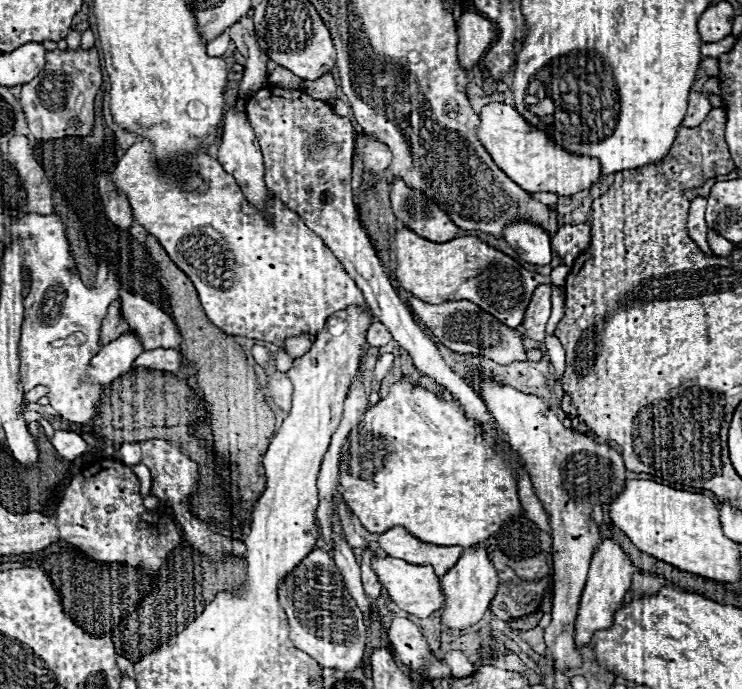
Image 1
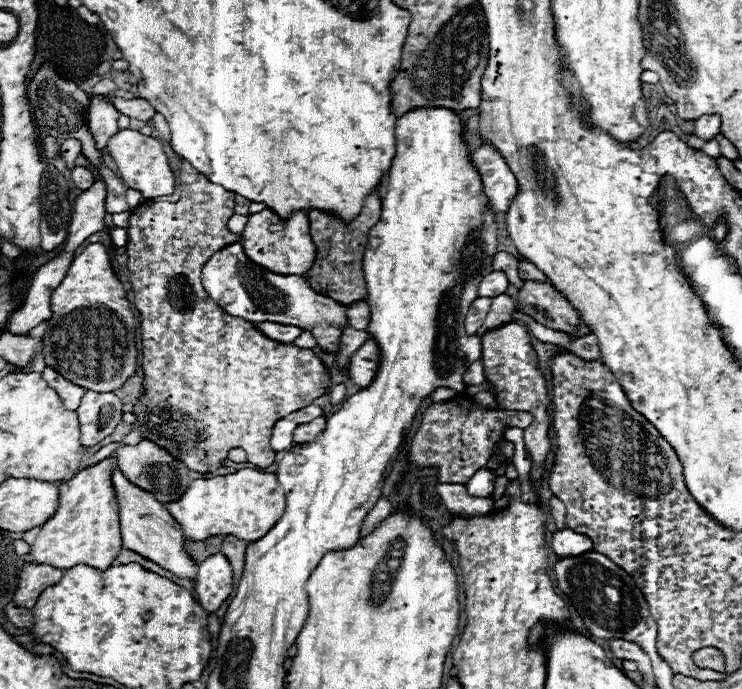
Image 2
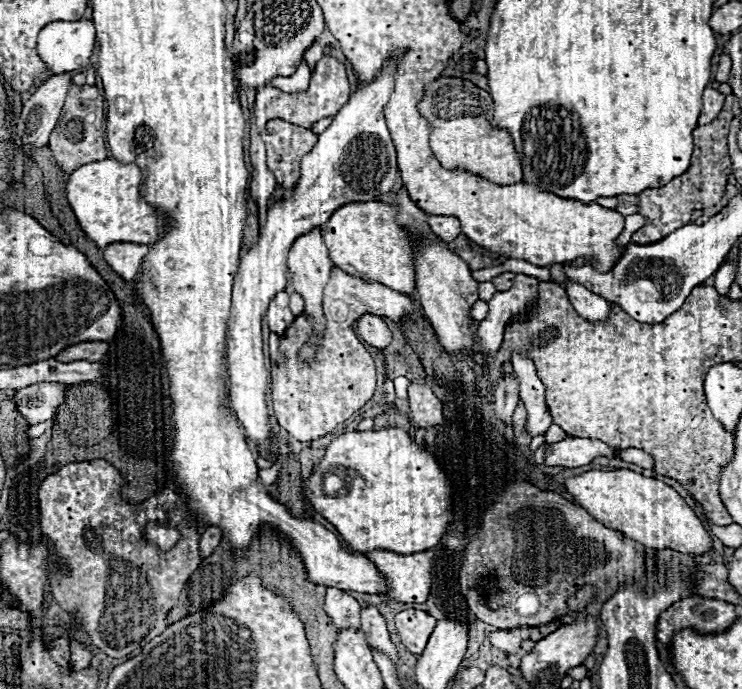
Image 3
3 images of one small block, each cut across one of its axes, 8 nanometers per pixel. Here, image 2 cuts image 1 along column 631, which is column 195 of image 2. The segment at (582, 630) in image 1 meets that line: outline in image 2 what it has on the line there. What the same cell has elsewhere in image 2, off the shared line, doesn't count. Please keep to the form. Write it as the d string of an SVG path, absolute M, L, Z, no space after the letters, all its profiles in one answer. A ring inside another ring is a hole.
M114 470L112 480L116 486L116 496L118 496L120 532L122 532L124 548L144 556L146 560L152 560L154 564L162 566L164 570L172 572L178 578L186 578L190 582L196 582L198 564L184 550L182 526L170 516L170 512L150 492L144 492L138 486L134 486L130 480L126 480L122 476L120 470Z

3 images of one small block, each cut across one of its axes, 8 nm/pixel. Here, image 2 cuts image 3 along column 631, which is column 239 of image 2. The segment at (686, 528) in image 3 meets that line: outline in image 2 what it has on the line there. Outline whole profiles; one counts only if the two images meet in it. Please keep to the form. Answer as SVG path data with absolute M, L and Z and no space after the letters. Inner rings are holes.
M242 468L234 474L192 480L188 492L166 510L184 528L184 536L192 540L204 540L208 536L232 534L246 542L260 540L284 514L286 500L284 490L278 484L276 474Z

